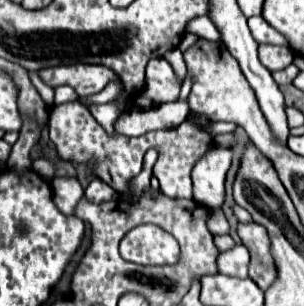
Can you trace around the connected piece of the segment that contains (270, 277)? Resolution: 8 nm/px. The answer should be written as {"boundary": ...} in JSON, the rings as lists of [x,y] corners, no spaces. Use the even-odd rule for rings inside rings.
{"boundary":[[[256,222],[240,224],[238,236],[250,252],[250,274],[248,276],[262,290],[268,290],[276,282],[278,270],[276,270],[276,262],[270,252],[270,238],[268,238],[264,226],[260,226]]]}

